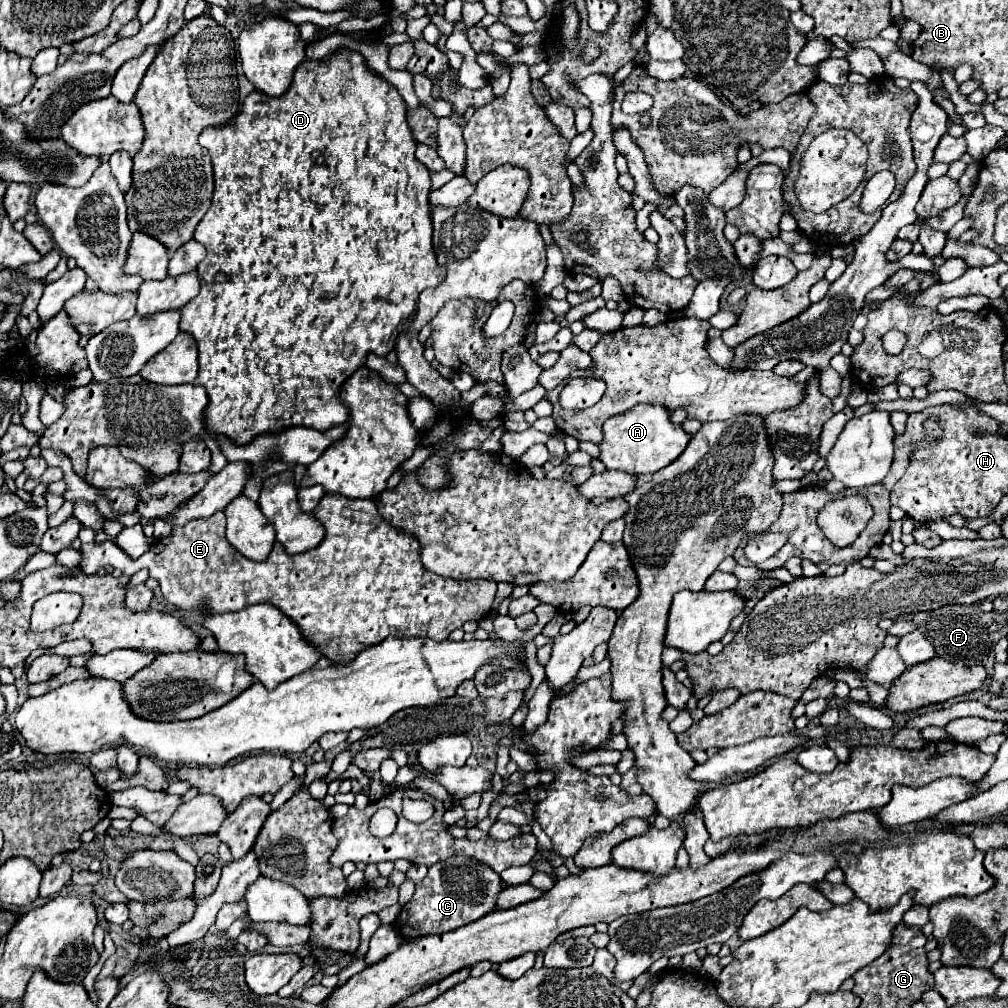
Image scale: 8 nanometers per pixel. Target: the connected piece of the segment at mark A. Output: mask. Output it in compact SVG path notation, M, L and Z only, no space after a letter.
M637 404L633 410L625 414L617 414L609 418L603 426L603 440L599 442L599 460L607 466L607 470L629 472L629 474L653 474L673 460L687 448L691 436L669 420L669 412L663 406L653 404Z

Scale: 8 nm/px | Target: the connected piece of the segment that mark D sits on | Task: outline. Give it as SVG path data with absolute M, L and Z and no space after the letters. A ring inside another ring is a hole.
M339 48L331 54L327 54L325 58L307 58L295 72L295 78L293 78L293 84L289 86L289 90L279 96L279 98L271 98L271 96L265 96L263 92L259 90L253 90L241 110L237 112L237 116L231 118L231 122L227 124L221 124L221 126L215 126L215 128L205 128L199 136L199 144L205 146L209 150L209 156L211 156L211 162L213 162L213 172L215 172L215 190L213 190L213 198L211 198L211 208L207 210L207 214L203 216L203 220L199 222L197 230L195 230L195 240L201 242L205 248L207 248L207 256L205 260L197 266L197 274L199 274L199 280L201 280L201 292L189 300L183 308L181 308L181 324L179 328L183 332L189 332L195 340L197 340L197 346L199 346L199 376L195 378L195 384L203 386L209 394L209 408L205 410L205 420L207 420L207 426L215 432L215 434L225 434L229 436L231 440L235 440L237 444L247 444L249 440L253 440L257 434L263 434L263 432L277 432L277 430L283 430L287 426L309 426L309 428L315 428L315 430L329 430L333 426L339 426L339 424L345 424L345 420L349 418L349 412L347 408L339 402L339 388L341 384L345 382L345 378L349 378L359 366L365 364L365 358L369 352L377 354L377 356L385 356L389 354L393 348L395 348L395 342L393 338L401 332L399 326L403 326L413 314L415 314L415 308L417 308L417 298L423 290L427 288L437 288L443 278L445 278L445 268L437 266L435 262L435 252L433 252L433 246L431 246L431 204L429 204L429 192L431 192L431 174L429 170L415 158L415 138L413 138L413 132L409 130L409 124L407 124L407 104L405 100L401 98L401 94L397 92L395 86L391 86L381 74L369 70L365 58L361 56L361 52L357 50L351 50L351 48Z

